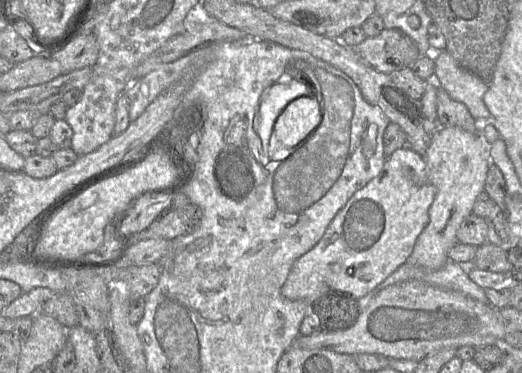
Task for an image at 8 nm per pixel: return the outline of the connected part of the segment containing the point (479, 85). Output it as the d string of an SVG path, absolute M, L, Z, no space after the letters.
M447 51L434 54L434 81L449 96L462 102L479 123L491 121L491 113L483 101L488 81L463 69Z

